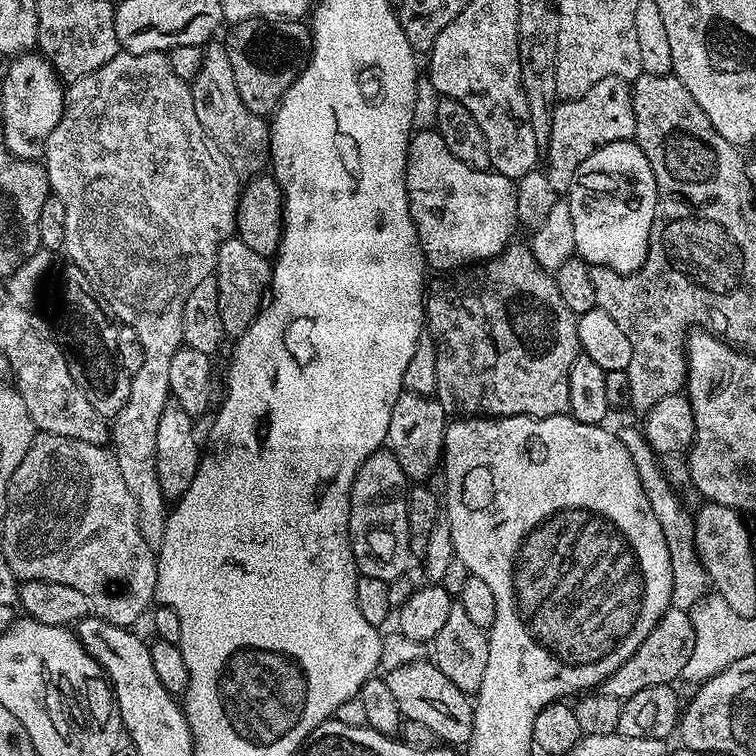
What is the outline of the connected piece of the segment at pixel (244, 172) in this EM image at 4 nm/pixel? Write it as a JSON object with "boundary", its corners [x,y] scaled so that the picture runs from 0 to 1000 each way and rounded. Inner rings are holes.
{"boundary":[[[282,50],[269,60],[270,75],[267,90],[253,106],[251,112],[257,132],[257,149],[267,161],[271,181],[294,198],[294,204],[304,214],[304,220],[319,235],[332,235],[351,226],[356,216],[354,177],[356,165],[351,155],[339,153],[325,140],[320,140],[320,130],[315,130],[315,119],[310,114],[310,103],[304,93],[304,71],[299,66],[296,53]]]}

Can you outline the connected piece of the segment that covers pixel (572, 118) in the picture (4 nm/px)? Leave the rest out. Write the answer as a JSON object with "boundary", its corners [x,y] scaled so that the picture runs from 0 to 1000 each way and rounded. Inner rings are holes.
{"boundary":[[[820,98],[803,101],[796,103],[796,108],[780,114],[775,124],[758,132],[742,131],[730,144],[722,212],[725,206],[725,217],[731,222],[731,229],[755,230],[765,220],[770,220],[770,214],[775,214],[775,209],[780,209],[780,204],[786,204],[796,193],[807,188],[836,185],[840,179],[841,157],[832,107]]]}

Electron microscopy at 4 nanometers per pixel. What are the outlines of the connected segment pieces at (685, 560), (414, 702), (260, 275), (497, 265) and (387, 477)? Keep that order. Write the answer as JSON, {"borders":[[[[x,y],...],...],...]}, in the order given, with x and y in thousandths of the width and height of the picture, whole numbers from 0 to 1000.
{"borders":[[[[843,562],[832,566],[828,586],[833,595],[835,610],[839,611],[845,636],[849,639],[851,652],[854,653],[856,663],[860,664],[860,672],[876,698],[877,712],[882,720],[882,730],[886,733],[888,803],[911,808],[939,780],[937,761],[921,735],[921,724],[917,717],[917,687],[913,680],[910,683],[902,675],[896,656],[870,614],[873,612],[872,604],[854,586],[852,573]]],[[[557,870],[537,881],[526,881],[526,886],[511,890],[511,898],[534,952],[558,955],[558,960],[563,960],[563,966],[573,968],[578,980],[589,985],[618,985],[624,974],[626,927],[620,917],[606,913],[606,907],[601,907],[601,902],[595,902],[595,897],[590,897],[570,872]]],[[[315,315],[300,317],[291,323],[283,369],[288,384],[288,421],[294,426],[298,446],[319,444],[331,431],[331,426],[336,426],[336,421],[344,414],[352,382],[360,373],[356,340],[331,331],[331,325],[325,325],[325,320]]],[[[684,320],[673,321],[671,328],[655,339],[651,344],[643,344],[634,349],[626,349],[616,354],[610,354],[597,362],[583,364],[582,370],[570,372],[569,380],[563,386],[563,434],[569,440],[574,454],[577,454],[577,462],[579,463],[579,511],[577,512],[577,522],[574,528],[587,538],[589,546],[598,553],[660,553],[664,550],[706,550],[709,554],[716,556],[724,550],[743,550],[751,545],[754,537],[754,484],[759,479],[759,474],[769,470],[767,448],[765,447],[765,431],[762,430],[763,418],[757,414],[754,405],[749,405],[749,399],[743,399],[743,389],[738,389],[738,378],[734,369],[726,361],[722,361],[712,352],[712,347],[706,341],[702,327],[697,321],[683,323]]],[[[495,599],[474,622],[466,639],[463,659],[463,717],[475,761],[522,770],[540,751],[541,721],[532,708],[532,672],[519,663],[524,646],[519,642],[521,610],[519,599]]]]}

